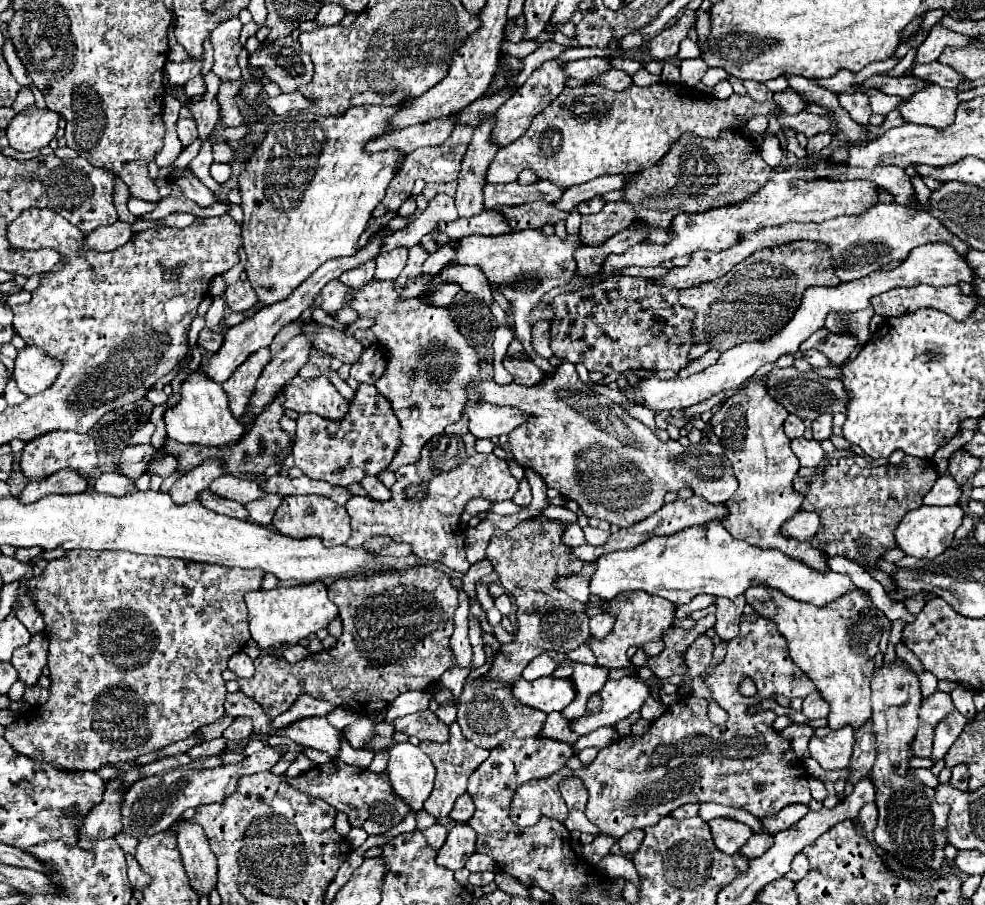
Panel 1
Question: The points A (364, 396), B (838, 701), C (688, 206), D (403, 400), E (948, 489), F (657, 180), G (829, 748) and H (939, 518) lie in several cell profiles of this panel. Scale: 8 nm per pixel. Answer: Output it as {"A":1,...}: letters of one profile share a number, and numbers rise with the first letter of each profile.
{"A":1,"B":2,"C":3,"D":4,"E":5,"F":3,"G":6,"H":7}

